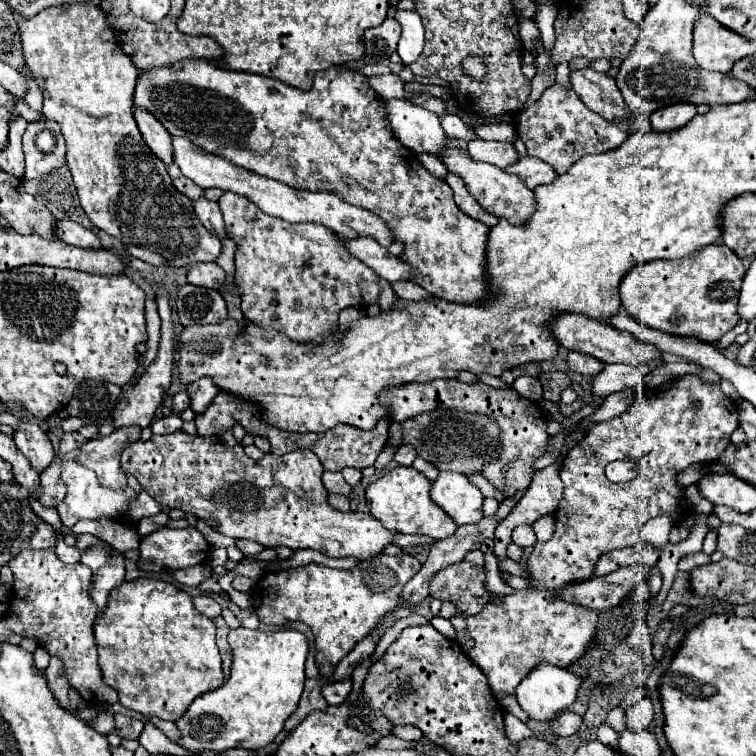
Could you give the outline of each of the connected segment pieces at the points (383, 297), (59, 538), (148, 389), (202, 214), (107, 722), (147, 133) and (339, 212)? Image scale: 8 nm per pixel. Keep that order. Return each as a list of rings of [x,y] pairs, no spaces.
[[[380,278],[380,280],[378,280],[380,282],[380,296],[379,296],[379,304],[381,307],[382,311],[389,311],[390,308],[383,308],[383,306],[392,306],[392,304],[394,303],[395,299],[396,299],[396,295],[393,292],[390,283],[386,280],[382,280],[382,278]]]
[[[56,530],[56,554],[58,554],[58,558],[60,558],[62,562],[66,562],[66,564],[78,562],[80,556],[82,556],[84,552],[88,552],[90,548],[94,548],[94,546],[88,546],[88,548],[84,548],[84,550],[78,550],[78,548],[74,548],[74,546],[66,546],[62,532]]]
[[[158,286],[156,290],[156,302],[158,302],[158,314],[162,320],[162,330],[160,330],[160,344],[158,344],[158,354],[154,358],[154,362],[132,382],[126,386],[116,410],[114,410],[114,426],[128,426],[128,424],[138,424],[140,428],[150,426],[154,412],[158,408],[158,404],[164,398],[164,392],[170,386],[172,380],[172,370],[174,370],[174,324],[172,324],[172,308],[168,302],[168,292],[164,286]]]
[[[200,196],[198,200],[194,200],[194,212],[196,212],[198,220],[208,230],[218,232],[218,236],[226,236],[224,222],[222,222],[222,212],[220,212],[220,208],[218,208],[216,202],[210,202],[206,196]]]
[[[108,712],[98,714],[98,716],[90,722],[90,726],[92,726],[94,730],[98,730],[100,734],[104,734],[104,736],[116,730],[116,728],[114,728],[114,716],[112,716],[112,714],[108,714]]]
[[[134,106],[134,120],[136,120],[148,148],[156,156],[160,156],[160,160],[164,164],[170,164],[172,162],[170,160],[170,134],[166,132],[166,128],[162,124],[158,124],[158,120],[140,106]]]
[[[172,136],[172,148],[174,148],[174,164],[182,170],[182,174],[190,180],[194,180],[200,188],[220,188],[220,190],[232,190],[236,194],[242,194],[250,200],[254,200],[266,214],[282,218],[286,222],[316,222],[322,224],[326,228],[332,228],[338,236],[344,238],[374,238],[380,246],[388,248],[394,242],[394,232],[390,228],[386,228],[386,224],[382,222],[380,216],[376,216],[374,212],[362,210],[358,206],[352,206],[344,200],[340,200],[338,196],[330,196],[326,192],[308,192],[308,190],[296,190],[290,188],[278,180],[270,180],[266,176],[248,172],[244,168],[234,166],[232,162],[208,154],[202,148],[198,148],[196,144],[192,144],[190,140],[182,138],[182,136]]]

